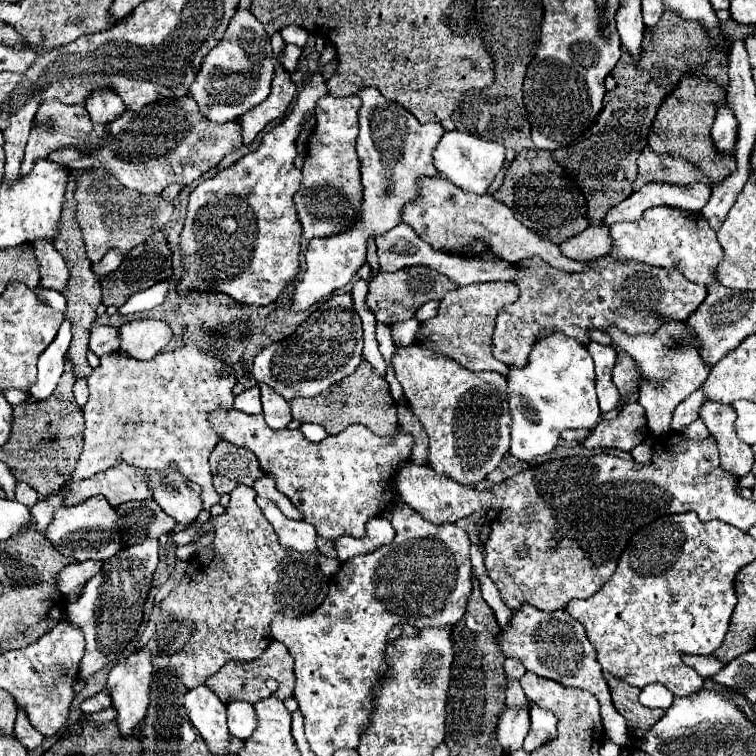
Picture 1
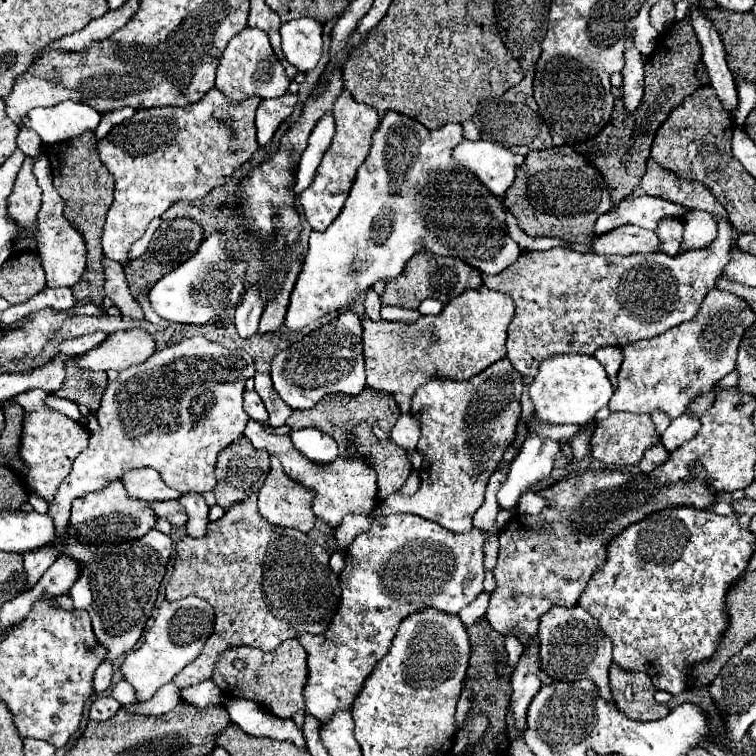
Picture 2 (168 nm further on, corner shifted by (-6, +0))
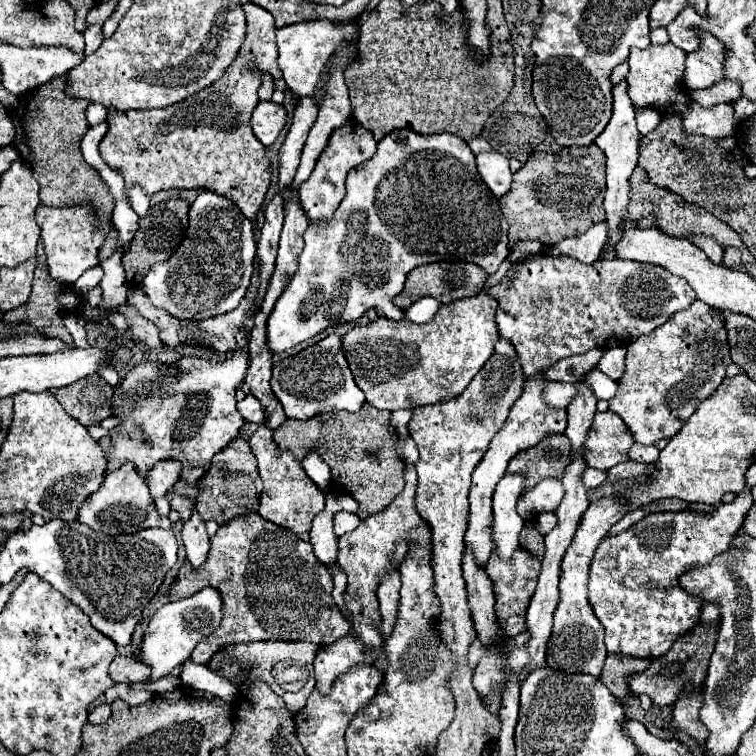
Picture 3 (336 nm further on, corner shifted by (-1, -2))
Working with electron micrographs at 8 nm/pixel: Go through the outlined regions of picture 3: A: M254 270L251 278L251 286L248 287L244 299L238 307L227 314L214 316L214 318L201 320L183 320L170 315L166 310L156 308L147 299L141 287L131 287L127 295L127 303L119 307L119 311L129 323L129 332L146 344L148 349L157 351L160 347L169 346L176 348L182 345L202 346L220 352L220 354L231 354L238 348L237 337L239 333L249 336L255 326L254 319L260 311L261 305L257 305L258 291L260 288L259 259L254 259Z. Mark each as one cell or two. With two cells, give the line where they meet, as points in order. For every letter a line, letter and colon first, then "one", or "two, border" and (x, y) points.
A: two, border (126, 303), (147, 318), (159, 330), (159, 337), (165, 345)

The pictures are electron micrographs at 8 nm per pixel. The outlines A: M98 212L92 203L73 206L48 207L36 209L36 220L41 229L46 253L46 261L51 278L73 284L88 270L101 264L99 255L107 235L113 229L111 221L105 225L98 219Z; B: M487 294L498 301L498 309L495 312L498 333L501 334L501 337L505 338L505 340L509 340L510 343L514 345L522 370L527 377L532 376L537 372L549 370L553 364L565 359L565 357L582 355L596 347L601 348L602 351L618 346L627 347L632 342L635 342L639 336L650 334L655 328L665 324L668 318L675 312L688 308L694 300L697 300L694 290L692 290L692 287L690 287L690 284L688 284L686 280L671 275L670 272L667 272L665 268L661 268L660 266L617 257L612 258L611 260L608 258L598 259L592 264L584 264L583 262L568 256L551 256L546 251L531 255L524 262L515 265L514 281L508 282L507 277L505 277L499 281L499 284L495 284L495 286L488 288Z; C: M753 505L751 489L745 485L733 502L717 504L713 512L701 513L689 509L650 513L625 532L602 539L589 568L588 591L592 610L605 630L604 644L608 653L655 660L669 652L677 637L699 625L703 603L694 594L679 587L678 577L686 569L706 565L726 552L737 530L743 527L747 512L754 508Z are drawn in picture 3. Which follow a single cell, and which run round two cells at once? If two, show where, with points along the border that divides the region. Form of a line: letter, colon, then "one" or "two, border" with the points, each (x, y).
A: one
B: one
C: one

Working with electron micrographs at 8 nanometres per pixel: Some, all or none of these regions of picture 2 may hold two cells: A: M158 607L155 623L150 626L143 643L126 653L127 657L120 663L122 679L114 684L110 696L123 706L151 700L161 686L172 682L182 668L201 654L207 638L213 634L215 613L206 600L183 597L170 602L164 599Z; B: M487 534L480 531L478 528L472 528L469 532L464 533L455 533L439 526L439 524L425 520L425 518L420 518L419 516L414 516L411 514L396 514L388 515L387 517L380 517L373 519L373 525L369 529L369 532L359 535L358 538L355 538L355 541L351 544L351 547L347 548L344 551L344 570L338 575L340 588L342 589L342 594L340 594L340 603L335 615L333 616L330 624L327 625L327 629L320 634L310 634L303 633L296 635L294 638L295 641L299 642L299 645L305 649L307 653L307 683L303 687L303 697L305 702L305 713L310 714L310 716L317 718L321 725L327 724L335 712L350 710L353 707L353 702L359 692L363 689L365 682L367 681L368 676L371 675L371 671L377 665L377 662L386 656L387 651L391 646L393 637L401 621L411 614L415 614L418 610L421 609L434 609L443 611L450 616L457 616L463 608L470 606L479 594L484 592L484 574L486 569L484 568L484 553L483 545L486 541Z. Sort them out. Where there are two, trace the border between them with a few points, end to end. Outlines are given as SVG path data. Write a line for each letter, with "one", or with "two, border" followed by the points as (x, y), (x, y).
A: two, border (122, 679), (134, 689), (134, 695), (139, 701)
B: one

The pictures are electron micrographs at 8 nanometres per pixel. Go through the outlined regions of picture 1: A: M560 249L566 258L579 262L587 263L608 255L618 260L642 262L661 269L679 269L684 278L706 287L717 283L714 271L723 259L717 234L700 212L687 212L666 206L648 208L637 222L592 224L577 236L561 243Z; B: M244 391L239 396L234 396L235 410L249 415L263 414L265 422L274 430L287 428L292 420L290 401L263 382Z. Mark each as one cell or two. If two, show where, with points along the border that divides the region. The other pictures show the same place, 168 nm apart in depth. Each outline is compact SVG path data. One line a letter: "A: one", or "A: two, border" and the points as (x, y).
A: two, border (608, 225), (609, 237), (612, 240), (609, 255)
B: two, border (258, 386), (260, 400), (262, 413)

